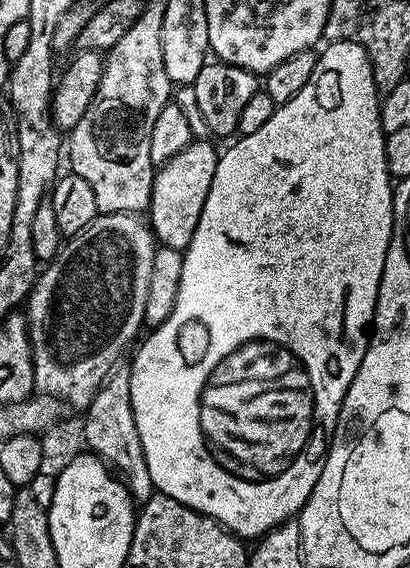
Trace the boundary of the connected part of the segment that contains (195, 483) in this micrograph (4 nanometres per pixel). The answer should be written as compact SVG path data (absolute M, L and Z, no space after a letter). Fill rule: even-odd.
M340 39L330 41L325 44L327 47L321 48L316 69L312 69L312 77L308 77L308 85L292 97L292 101L280 103L275 106L272 118L261 127L256 133L235 138L227 151L223 150L218 157L216 165L216 177L212 177L212 189L208 189L208 201L204 201L204 209L200 213L200 221L196 225L196 233L192 233L192 241L184 252L184 274L180 277L180 293L176 293L176 309L172 309L172 317L164 321L164 325L153 328L149 332L150 336L146 340L141 340L142 348L134 355L134 363L129 364L130 369L130 388L132 389L132 409L136 417L136 429L140 433L140 445L144 445L144 457L148 461L148 473L152 477L155 488L161 494L172 497L184 505L188 505L194 511L199 511L202 515L210 515L221 523L228 531L246 541L254 541L259 537L266 535L274 527L293 520L301 512L302 506L308 501L316 481L320 481L322 472L322 460L326 458L326 452L329 448L331 438L334 434L334 426L338 420L338 414L342 408L344 397L348 393L348 385L356 377L356 369L360 369L360 361L364 361L366 347L370 343L370 333L374 321L374 310L378 300L378 290L380 289L380 277L384 273L384 257L388 253L388 245L392 237L394 228L394 188L392 176L388 169L386 160L386 137L380 125L380 94L376 87L376 81L373 80L373 69L370 64L368 53L354 39Z

